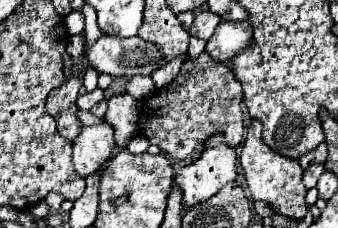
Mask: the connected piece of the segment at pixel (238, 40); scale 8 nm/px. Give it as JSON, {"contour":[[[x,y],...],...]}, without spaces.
{"contour":[[[222,20],[206,44],[206,52],[216,62],[232,62],[234,56],[244,52],[252,42],[252,26],[248,20],[244,22],[226,22]]]}

